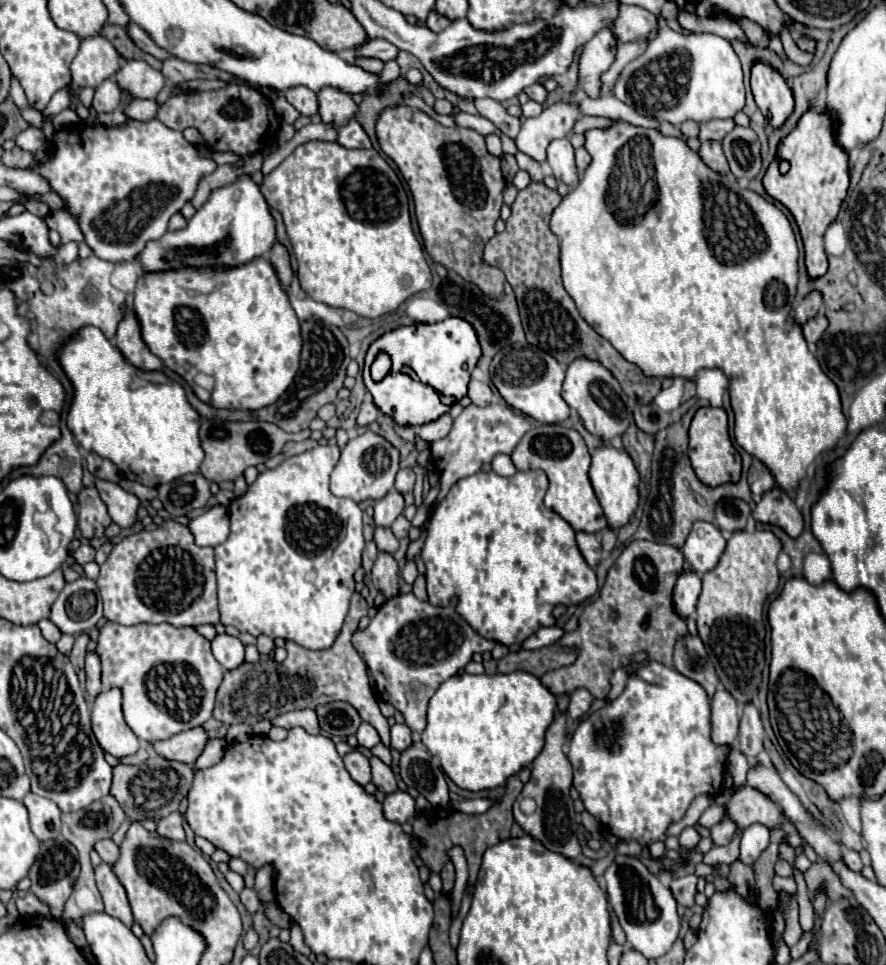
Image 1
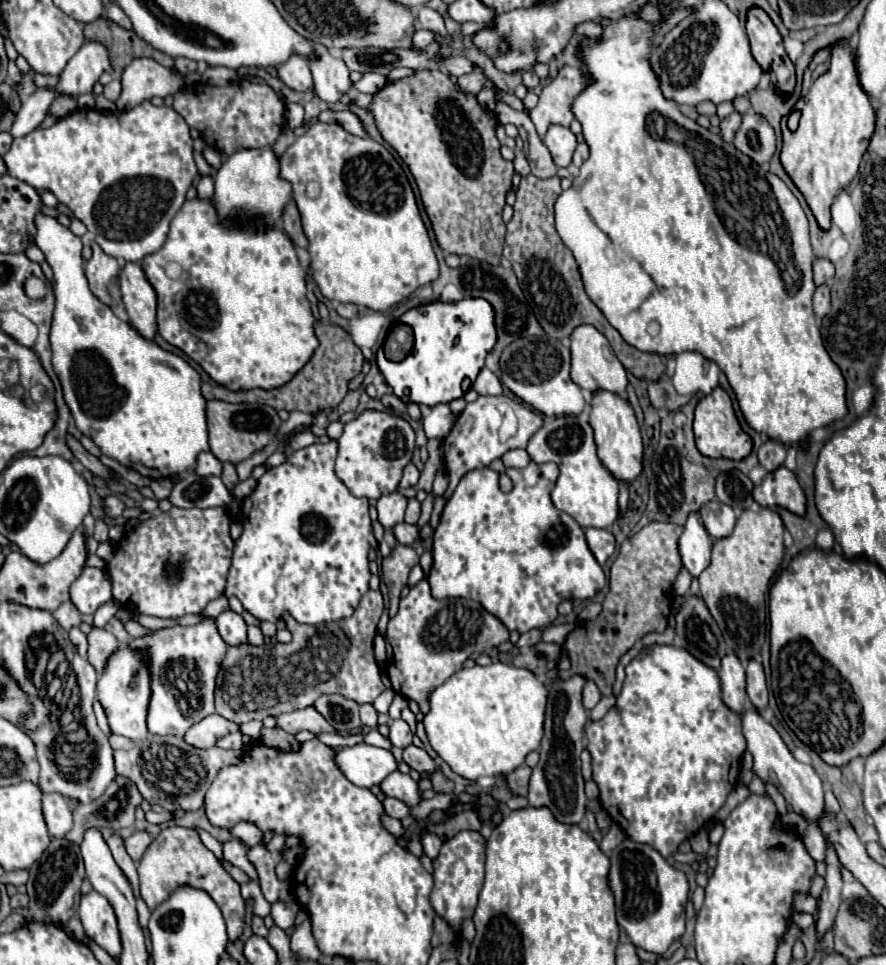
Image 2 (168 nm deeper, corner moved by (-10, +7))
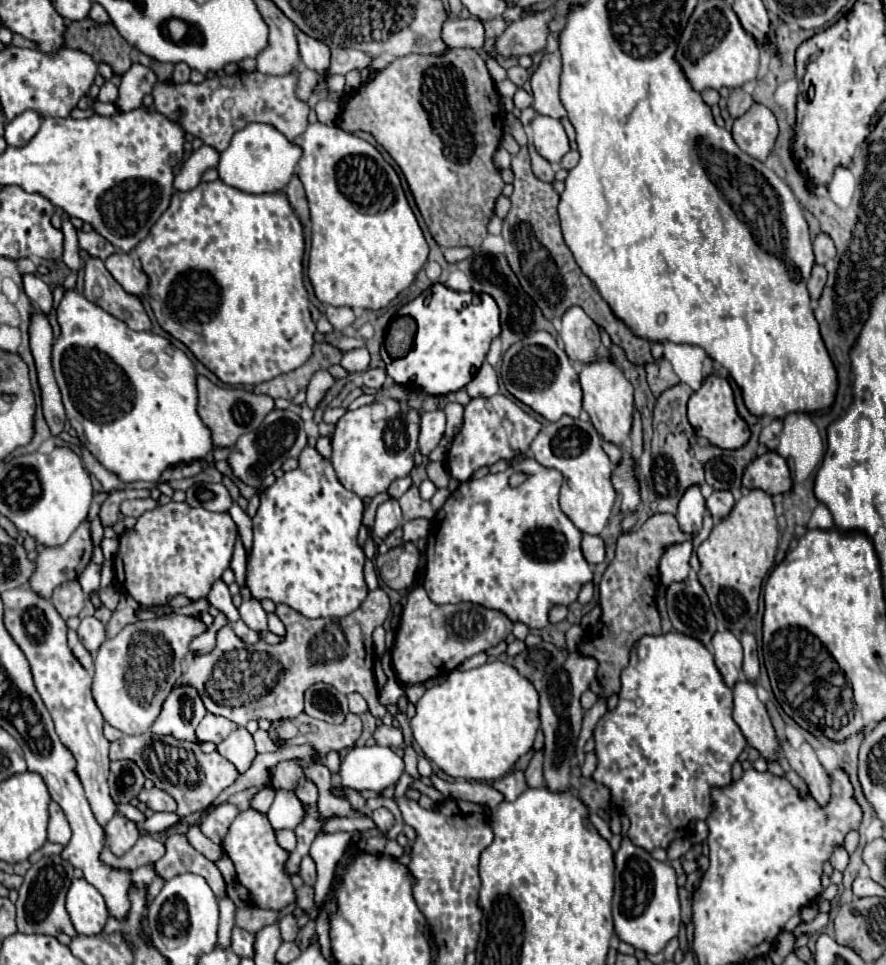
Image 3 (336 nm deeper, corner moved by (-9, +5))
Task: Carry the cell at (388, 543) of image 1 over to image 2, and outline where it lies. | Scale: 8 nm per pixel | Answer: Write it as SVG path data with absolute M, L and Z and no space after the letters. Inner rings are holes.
M397 523L395 527L393 527L393 535L395 535L395 539L401 543L401 545L411 545L413 543L413 539L417 537L417 527L415 525L409 525L409 523Z

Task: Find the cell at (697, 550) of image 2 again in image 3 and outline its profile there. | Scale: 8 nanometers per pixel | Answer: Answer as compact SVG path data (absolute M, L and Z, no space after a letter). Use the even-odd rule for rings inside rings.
M700 485L688 487L688 491L682 495L678 503L678 523L684 533L698 533L702 529L702 517L706 513L704 497L700 493Z

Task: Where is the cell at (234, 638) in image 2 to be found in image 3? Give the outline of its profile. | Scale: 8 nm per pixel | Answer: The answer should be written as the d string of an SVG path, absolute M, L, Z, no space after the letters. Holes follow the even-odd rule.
M218 579L218 581L212 585L212 591L208 593L208 597L206 597L206 599L208 599L216 609L220 609L222 613L226 613L226 615L228 615L228 619L230 619L232 623L240 619L238 609L232 605L232 597L230 597L228 585L226 585L222 579Z

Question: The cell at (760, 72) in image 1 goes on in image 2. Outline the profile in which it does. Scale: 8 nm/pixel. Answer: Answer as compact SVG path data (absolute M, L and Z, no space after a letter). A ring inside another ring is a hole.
M751 9L747 15L747 35L751 41L751 51L755 61L761 65L763 71L777 71L775 65L783 65L789 69L789 79L785 83L785 87L777 87L781 97L787 97L793 93L795 89L795 69L793 65L787 61L787 53L783 49L783 39L779 35L779 31L775 29L773 21L769 19L769 15L761 9Z

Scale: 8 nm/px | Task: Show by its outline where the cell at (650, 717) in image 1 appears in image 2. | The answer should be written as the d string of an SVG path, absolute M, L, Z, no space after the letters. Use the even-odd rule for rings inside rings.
M653 645L637 657L625 669L627 679L617 705L603 719L585 727L587 751L591 755L593 781L601 793L599 801L609 817L621 825L631 841L651 845L669 859L689 835L707 825L737 785L745 737L741 733L741 717L721 701L717 671L673 645Z

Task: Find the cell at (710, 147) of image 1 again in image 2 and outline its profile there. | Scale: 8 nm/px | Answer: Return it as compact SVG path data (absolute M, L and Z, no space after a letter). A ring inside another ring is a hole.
M735 111L733 115L729 115L729 117L725 117L725 119L721 121L719 129L721 129L721 137L723 137L725 143L731 143L731 141L733 141L733 137L735 137L739 125L741 125L741 115L739 115L737 111Z

